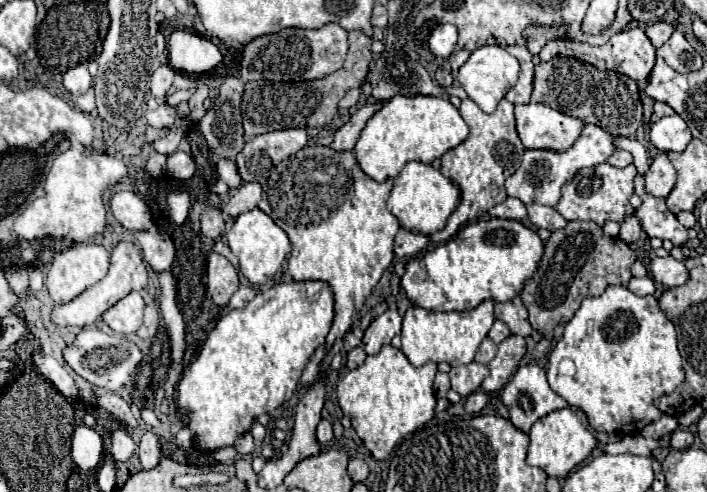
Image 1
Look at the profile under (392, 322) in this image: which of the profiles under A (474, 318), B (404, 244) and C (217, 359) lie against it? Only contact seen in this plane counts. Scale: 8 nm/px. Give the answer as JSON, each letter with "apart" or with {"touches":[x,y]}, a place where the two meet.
{"A":{"touches":[400,325]},"B":"apart","C":"apart"}

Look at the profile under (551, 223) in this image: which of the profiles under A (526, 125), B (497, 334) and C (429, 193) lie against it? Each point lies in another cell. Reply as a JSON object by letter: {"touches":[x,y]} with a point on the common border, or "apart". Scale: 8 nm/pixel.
{"A":"apart","B":"apart","C":"apart"}

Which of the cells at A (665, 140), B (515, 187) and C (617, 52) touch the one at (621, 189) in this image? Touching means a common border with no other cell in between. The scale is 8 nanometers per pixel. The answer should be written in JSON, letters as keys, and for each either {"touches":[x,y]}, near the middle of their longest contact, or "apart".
{"A":"apart","B":{"touches":[574,175]},"C":"apart"}

